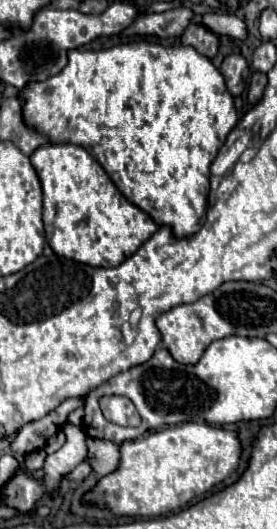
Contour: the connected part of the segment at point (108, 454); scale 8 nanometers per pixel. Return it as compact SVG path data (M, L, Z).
M87 437L87 461L97 475L107 475L119 465L119 445Z

